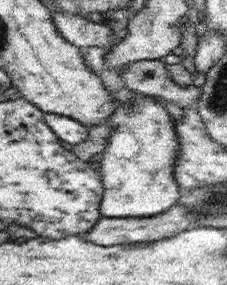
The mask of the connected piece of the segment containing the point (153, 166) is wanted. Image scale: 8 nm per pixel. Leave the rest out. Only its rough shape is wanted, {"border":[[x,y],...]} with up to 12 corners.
{"border":[[150,96],[114,109],[101,153],[106,218],[178,203],[176,121]]}

